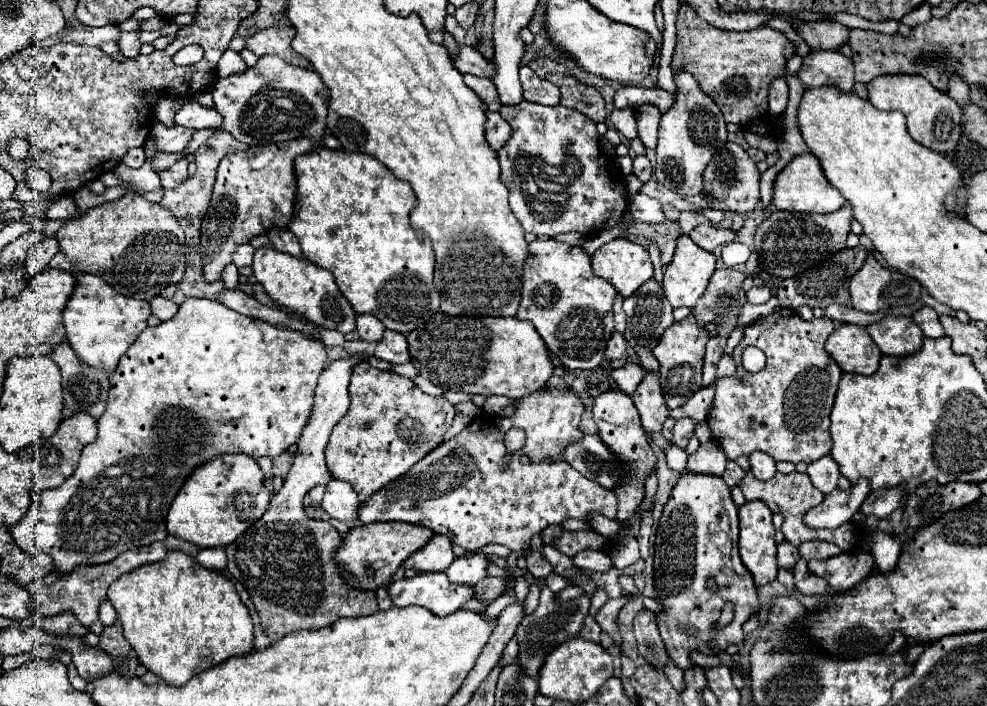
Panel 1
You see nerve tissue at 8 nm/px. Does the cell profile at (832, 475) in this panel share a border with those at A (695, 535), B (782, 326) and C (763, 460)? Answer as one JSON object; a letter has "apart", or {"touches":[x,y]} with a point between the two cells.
{"A":"apart","B":{"touches":[818,459]},"C":"apart"}

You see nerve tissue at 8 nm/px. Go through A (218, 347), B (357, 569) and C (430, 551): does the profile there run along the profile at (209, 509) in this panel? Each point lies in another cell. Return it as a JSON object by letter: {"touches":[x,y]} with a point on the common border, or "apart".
{"A":{"touches":[193,472]},"B":"apart","C":"apart"}

